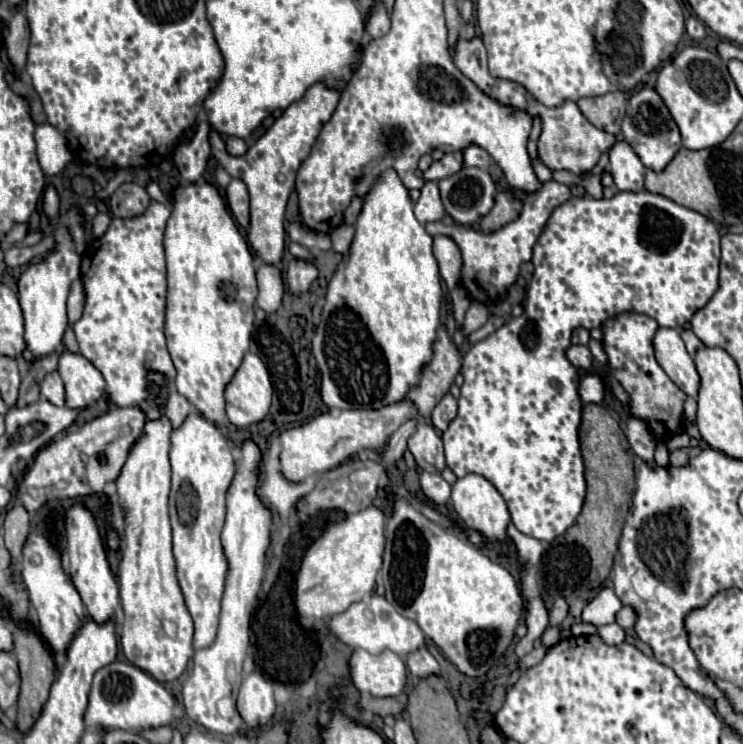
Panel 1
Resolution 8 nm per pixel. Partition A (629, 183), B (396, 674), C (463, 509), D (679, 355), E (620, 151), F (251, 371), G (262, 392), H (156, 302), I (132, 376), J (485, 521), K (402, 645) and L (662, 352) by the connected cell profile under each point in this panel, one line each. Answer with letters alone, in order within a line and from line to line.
A E
B
C J
D L
F G
H I
K

